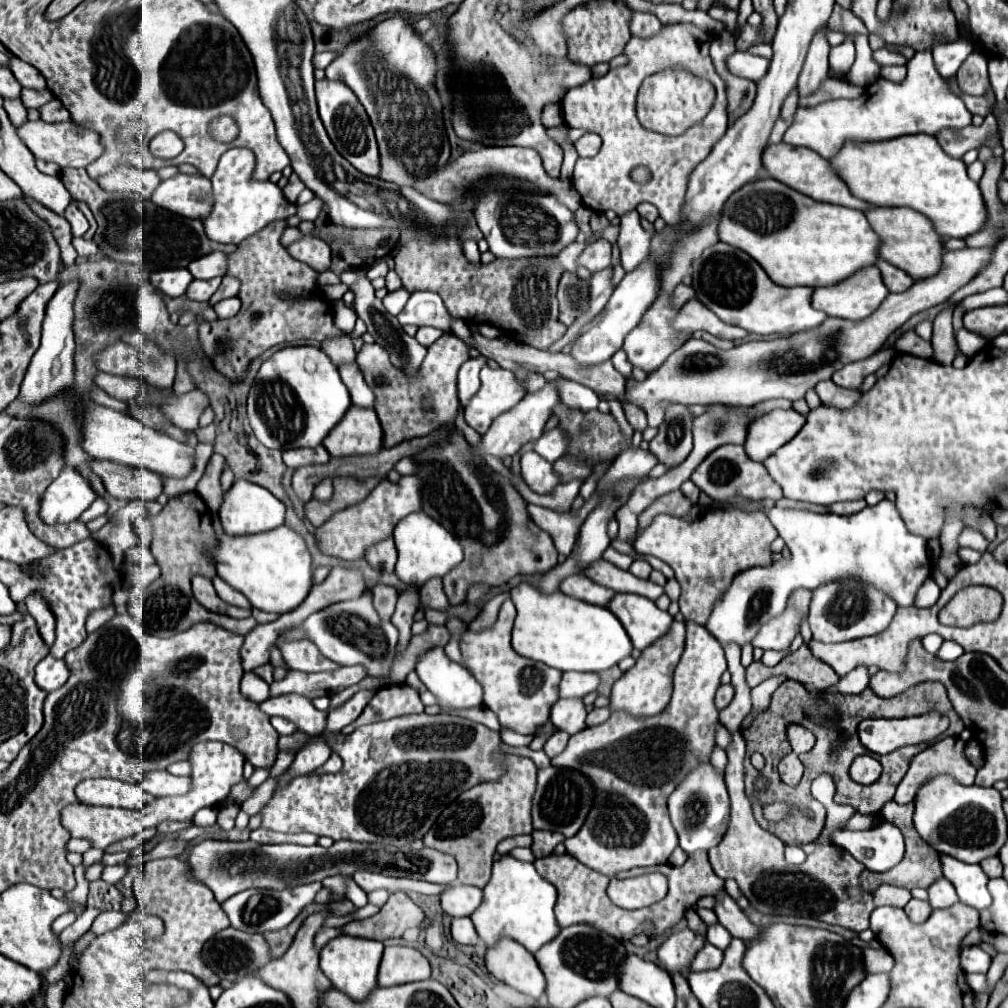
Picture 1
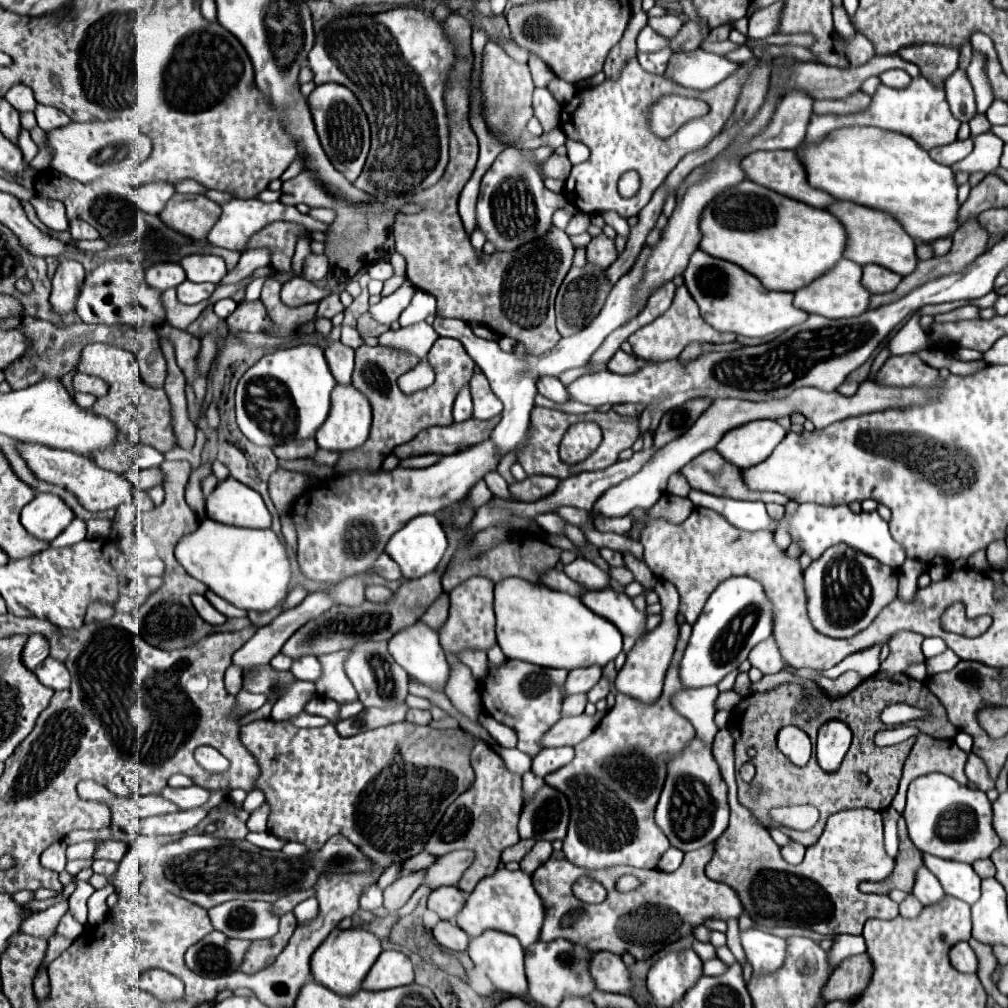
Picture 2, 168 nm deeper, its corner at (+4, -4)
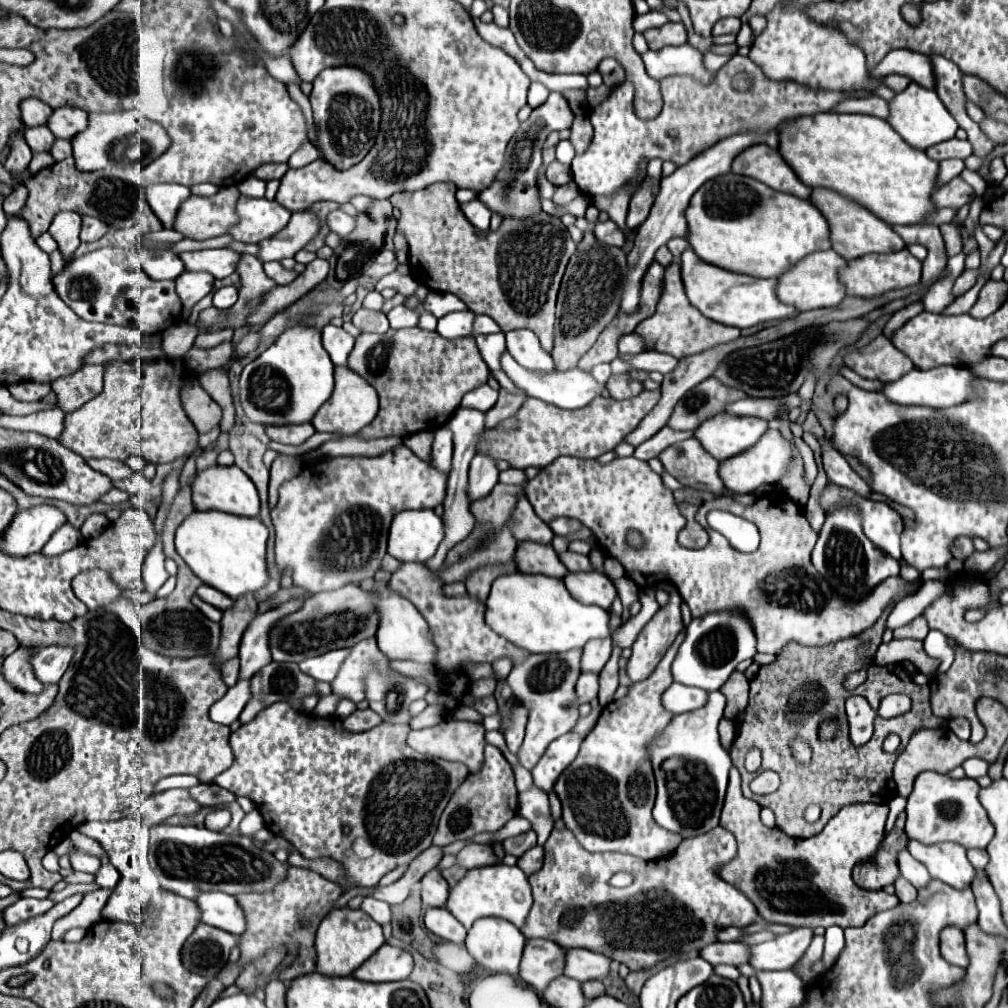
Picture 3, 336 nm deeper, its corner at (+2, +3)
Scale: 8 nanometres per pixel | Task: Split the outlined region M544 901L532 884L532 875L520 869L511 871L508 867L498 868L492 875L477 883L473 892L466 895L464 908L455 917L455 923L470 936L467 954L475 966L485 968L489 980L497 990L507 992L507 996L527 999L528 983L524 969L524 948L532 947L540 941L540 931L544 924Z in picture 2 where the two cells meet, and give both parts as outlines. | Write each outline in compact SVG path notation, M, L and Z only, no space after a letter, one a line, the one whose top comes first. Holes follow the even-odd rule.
M503 867L483 878L473 892L466 895L464 908L455 917L455 923L470 939L492 929L517 937L521 946L527 948L540 941L544 918L544 901L532 884L532 875L520 869L511 871L508 867Z
M484 931L480 936L470 939L467 954L475 966L485 968L489 980L497 990L507 992L507 996L527 999L528 983L524 969L524 948L519 939L504 932Z

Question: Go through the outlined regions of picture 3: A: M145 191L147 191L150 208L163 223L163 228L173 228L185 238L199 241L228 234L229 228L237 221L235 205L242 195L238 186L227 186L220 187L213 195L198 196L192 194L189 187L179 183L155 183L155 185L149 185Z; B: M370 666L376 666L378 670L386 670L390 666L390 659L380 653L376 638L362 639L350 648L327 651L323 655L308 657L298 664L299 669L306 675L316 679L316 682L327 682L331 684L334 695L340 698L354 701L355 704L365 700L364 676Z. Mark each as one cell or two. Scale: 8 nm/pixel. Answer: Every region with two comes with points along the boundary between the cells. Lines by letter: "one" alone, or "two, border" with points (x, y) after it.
A: two, border (191, 194), (178, 206), (171, 222), (172, 227)
B: two, border (350, 648), (335, 676), (329, 683)

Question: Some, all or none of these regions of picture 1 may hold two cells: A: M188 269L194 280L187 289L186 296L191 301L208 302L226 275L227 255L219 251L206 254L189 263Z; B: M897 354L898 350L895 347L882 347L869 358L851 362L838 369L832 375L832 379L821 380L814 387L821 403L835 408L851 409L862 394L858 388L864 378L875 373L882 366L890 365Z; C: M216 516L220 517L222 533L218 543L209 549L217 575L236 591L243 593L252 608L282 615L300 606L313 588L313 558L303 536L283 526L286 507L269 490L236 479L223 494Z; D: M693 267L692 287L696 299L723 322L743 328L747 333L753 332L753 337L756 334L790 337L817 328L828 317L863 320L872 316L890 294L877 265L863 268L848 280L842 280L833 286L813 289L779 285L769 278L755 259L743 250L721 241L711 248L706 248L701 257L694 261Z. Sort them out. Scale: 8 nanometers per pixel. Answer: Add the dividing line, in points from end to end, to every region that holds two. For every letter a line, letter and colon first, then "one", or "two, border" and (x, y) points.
A: two, border (221, 277), (207, 279), (194, 279)
B: two, border (832, 378), (841, 387), (857, 389)
C: two, border (282, 526), (278, 525), (268, 531), (249, 535), (229, 535), (222, 531)
D: two, border (814, 289), (810, 295), (810, 303), (816, 309), (821, 309), (828, 316)

